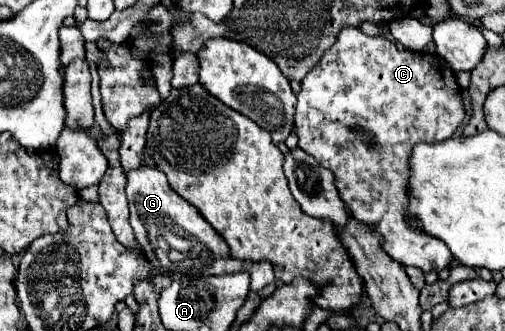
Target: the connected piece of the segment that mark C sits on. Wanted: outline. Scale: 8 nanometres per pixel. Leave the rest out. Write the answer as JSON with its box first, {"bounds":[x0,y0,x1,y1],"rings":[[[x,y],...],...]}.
{"bounds":[294,26,464,272],"rings":[[[346,26],[340,30],[334,46],[324,52],[320,62],[300,82],[294,130],[298,134],[298,146],[334,174],[338,194],[346,202],[352,218],[380,232],[382,246],[390,258],[404,266],[422,268],[424,272],[438,272],[454,258],[440,238],[432,238],[430,234],[424,234],[424,230],[412,230],[406,220],[408,162],[412,148],[418,142],[436,144],[448,140],[462,124],[464,116],[462,88],[456,82],[452,68],[438,54],[398,50],[396,44],[384,36],[366,36],[362,30]]]}

